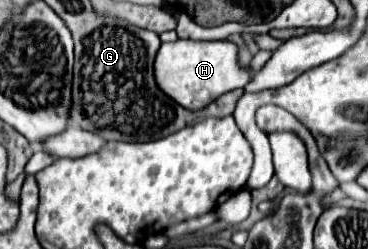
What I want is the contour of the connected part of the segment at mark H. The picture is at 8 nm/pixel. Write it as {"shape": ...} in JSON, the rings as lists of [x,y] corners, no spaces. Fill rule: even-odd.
{"shape":[[[175,40],[161,44],[155,56],[155,82],[159,90],[171,96],[179,106],[187,110],[201,110],[221,94],[243,88],[251,80],[249,68],[241,68],[237,62],[237,46],[227,40],[219,42],[197,42],[197,40]]]}

